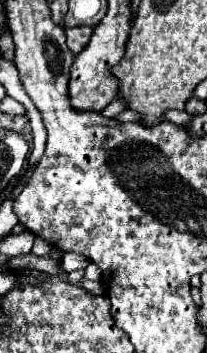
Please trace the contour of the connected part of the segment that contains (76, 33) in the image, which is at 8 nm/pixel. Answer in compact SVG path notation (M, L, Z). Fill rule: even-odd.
M75 26L75 28L67 28L67 46L73 54L79 54L85 44L89 42L89 36L93 34L93 26Z

